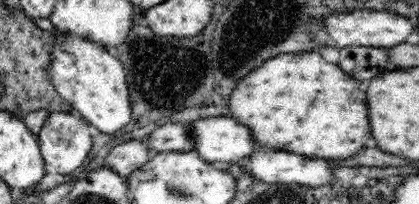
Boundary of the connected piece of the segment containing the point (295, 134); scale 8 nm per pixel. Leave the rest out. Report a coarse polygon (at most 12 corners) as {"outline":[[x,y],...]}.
{"outline":[[281,53],[231,93],[259,143],[345,159],[369,141],[359,81]]}

